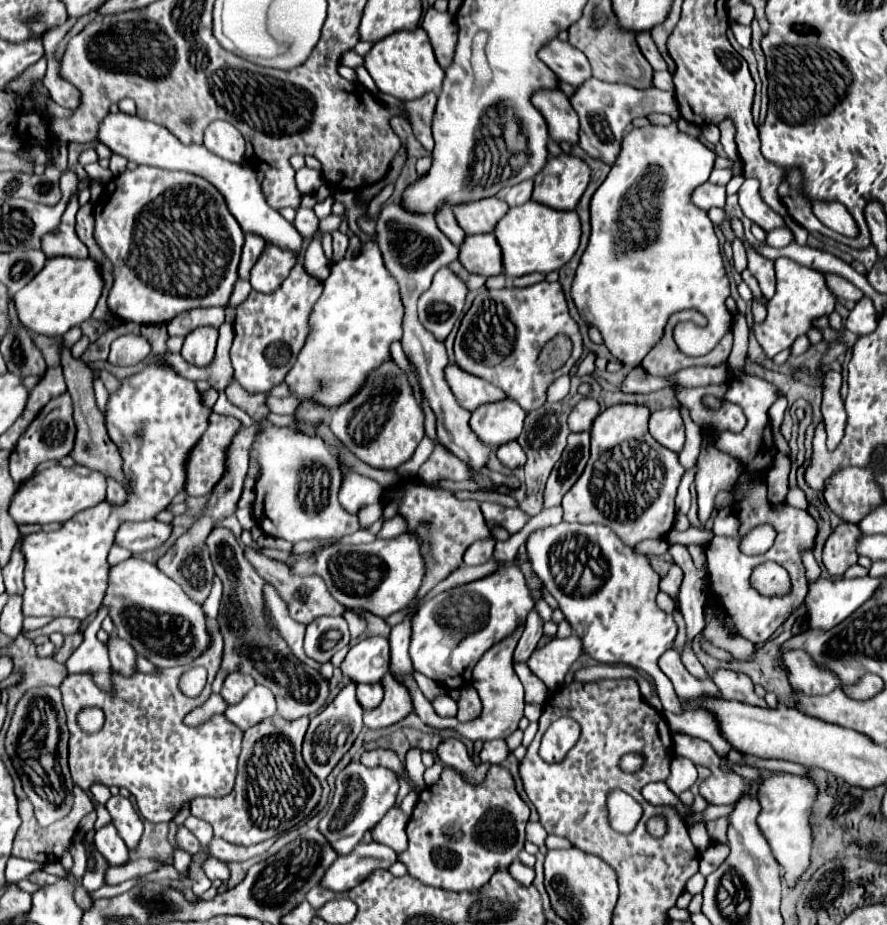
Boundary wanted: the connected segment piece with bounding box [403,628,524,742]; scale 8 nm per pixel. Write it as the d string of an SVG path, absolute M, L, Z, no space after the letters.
M518 628L518 632L514 632L514 636L510 636L510 640L504 640L502 644L494 646L492 652L486 652L486 656L482 656L482 660L476 664L472 686L478 690L478 696L482 700L482 712L478 718L474 718L470 722L461 723L456 717L443 718L438 716L434 712L434 708L430 706L428 698L418 688L413 675L404 676L404 682L410 688L414 710L418 712L418 716L434 728L444 728L444 726L456 728L464 738L468 738L472 742L476 742L476 740L488 742L488 740L496 740L496 738L508 738L518 728L518 722L520 722L522 710L524 710L524 688L514 672L514 666L512 666L512 654L514 654L514 648L516 648L520 634L522 634L522 628Z

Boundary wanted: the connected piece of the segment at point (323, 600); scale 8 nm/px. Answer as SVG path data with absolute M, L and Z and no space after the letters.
M244 546L244 554L246 558L250 560L250 564L254 566L254 570L262 576L262 580L270 586L276 588L278 596L288 604L288 610L290 610L290 616L298 622L304 622L304 624L310 624L310 620L326 614L326 616L338 616L344 612L344 606L338 604L332 594L328 592L324 580L318 576L318 574L310 574L310 576L298 576L292 572L292 566L290 564L284 564L276 558L270 558L262 552L258 552L256 548L252 546Z

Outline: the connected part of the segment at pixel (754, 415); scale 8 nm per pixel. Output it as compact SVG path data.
M742 375L736 377L730 384L730 390L726 392L724 400L732 402L732 404L738 404L742 406L744 410L744 416L746 416L746 428L742 432L720 432L718 434L718 440L716 440L716 446L722 450L722 452L728 452L730 456L738 458L746 470L768 470L770 466L770 460L774 458L776 454L776 446L774 446L774 440L772 440L772 430L770 430L770 418L768 418L768 408L772 406L772 402L776 400L776 386L772 386L770 382L758 378L753 375Z

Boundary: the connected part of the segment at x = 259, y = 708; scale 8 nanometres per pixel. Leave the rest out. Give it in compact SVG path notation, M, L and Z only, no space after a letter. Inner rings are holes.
M256 684L240 704L230 706L224 716L234 722L240 730L250 728L250 724L256 724L258 720L270 718L276 712L276 698L270 692L270 688Z

